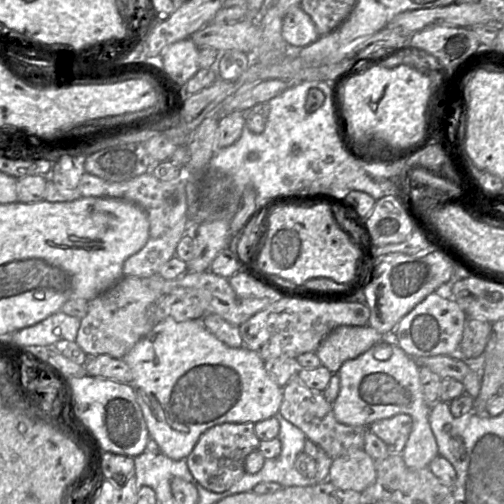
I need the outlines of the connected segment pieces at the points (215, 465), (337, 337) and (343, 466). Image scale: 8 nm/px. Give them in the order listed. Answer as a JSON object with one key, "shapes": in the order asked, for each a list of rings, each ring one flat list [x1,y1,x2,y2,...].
{"shapes":[[[222,423,207,429,187,456,193,477,207,490,222,493,229,490,245,473,244,462,248,454,258,450,260,439,254,431,255,423]],[[341,325,333,329,319,344,316,354,331,373,341,365,369,350,383,339,383,335,369,325]],[[364,449,349,450,332,460,328,481,343,491,364,491,376,481,376,462]]]}

